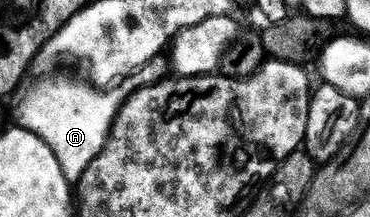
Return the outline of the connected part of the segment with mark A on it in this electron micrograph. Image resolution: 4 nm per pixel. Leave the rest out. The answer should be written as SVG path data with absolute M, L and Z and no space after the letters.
M51 83L44 91L29 96L19 115L18 126L43 138L45 145L53 149L61 165L61 173L65 173L72 185L78 184L85 169L89 169L97 153L101 153L107 144L111 126L115 124L115 114L121 106L120 100L115 100L111 93L87 87L79 83Z

